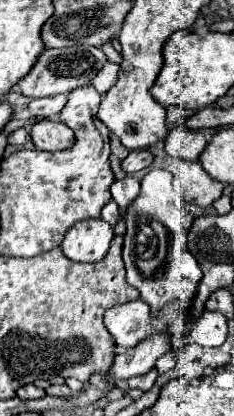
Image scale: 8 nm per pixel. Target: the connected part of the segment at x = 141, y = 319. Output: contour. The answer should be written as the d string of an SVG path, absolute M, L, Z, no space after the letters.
M137 299L125 305L107 309L105 327L109 329L119 349L129 349L129 347L135 347L145 337L149 337L151 333L163 331L167 325L167 319L171 319L171 313L173 313L173 307L169 305L163 309L163 319L153 321L149 305Z

